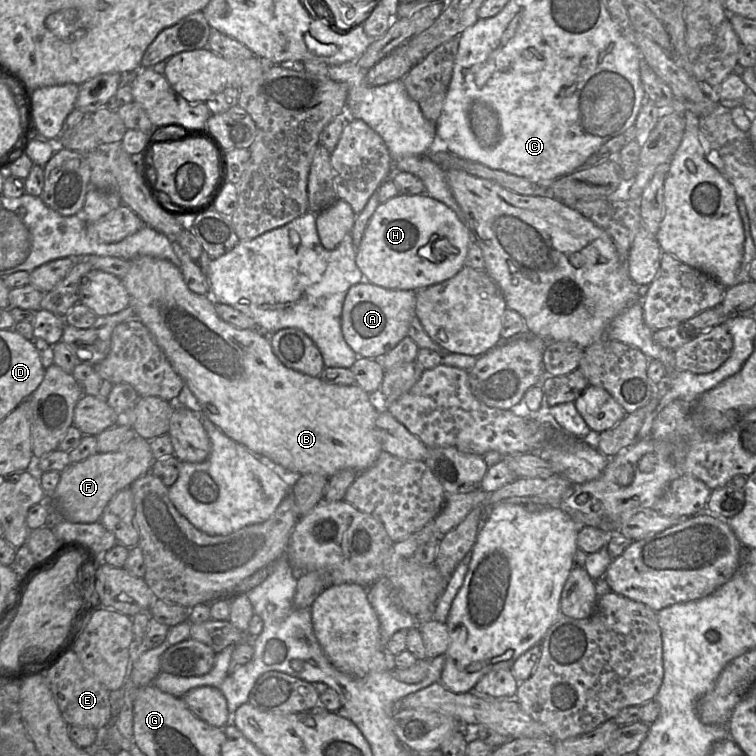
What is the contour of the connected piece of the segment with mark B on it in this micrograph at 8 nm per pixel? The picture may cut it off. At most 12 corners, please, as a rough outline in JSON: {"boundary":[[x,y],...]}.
{"boundary":[[180,268],[122,282],[202,415],[298,475],[383,453],[356,384],[286,367]]}

